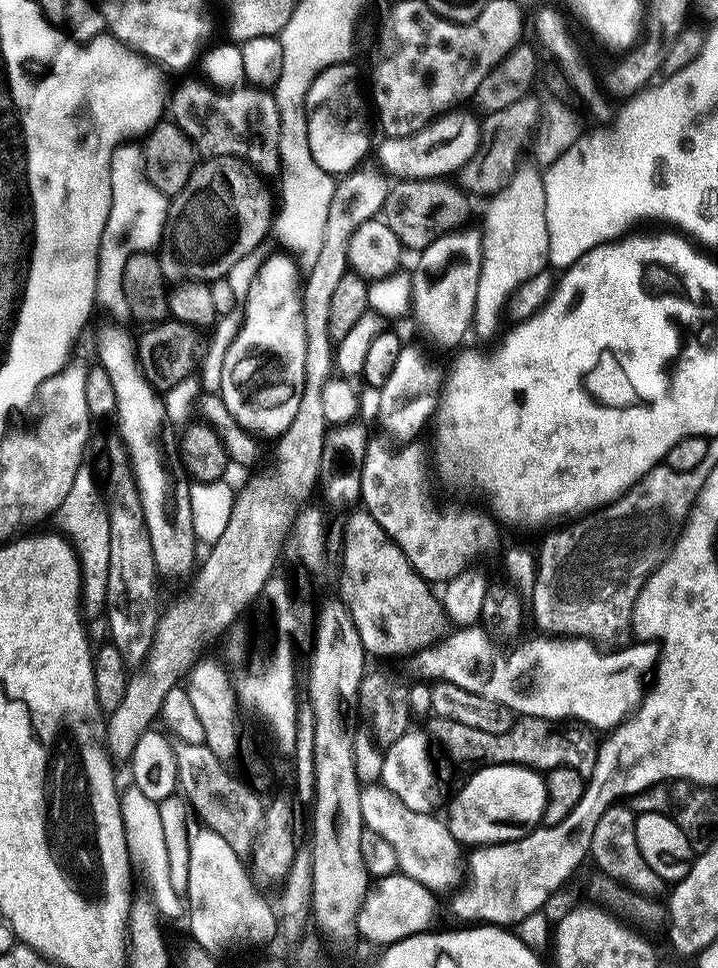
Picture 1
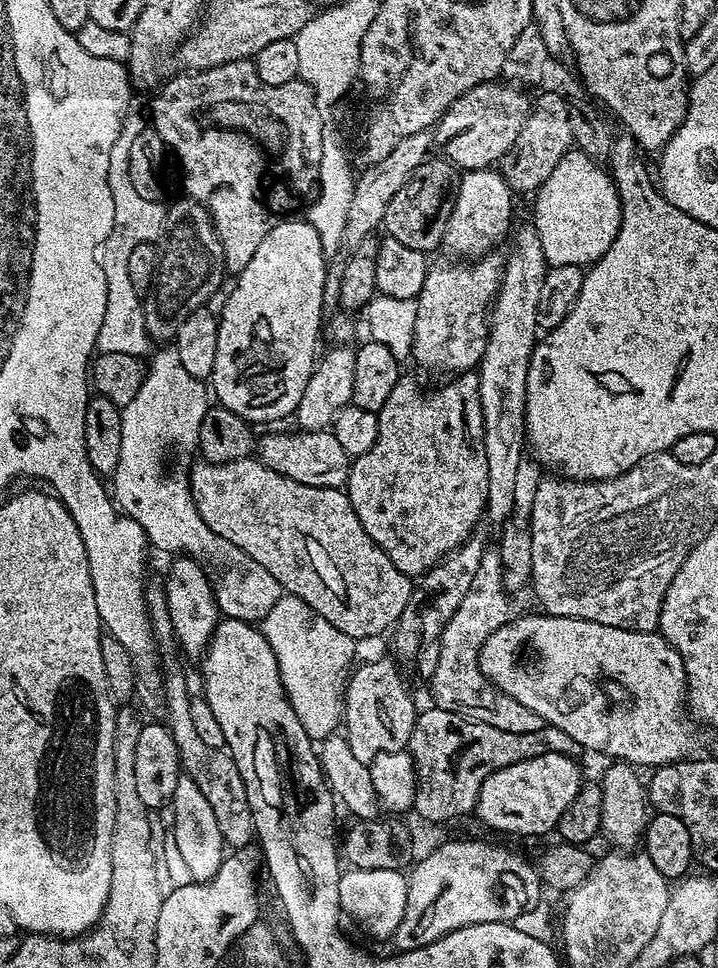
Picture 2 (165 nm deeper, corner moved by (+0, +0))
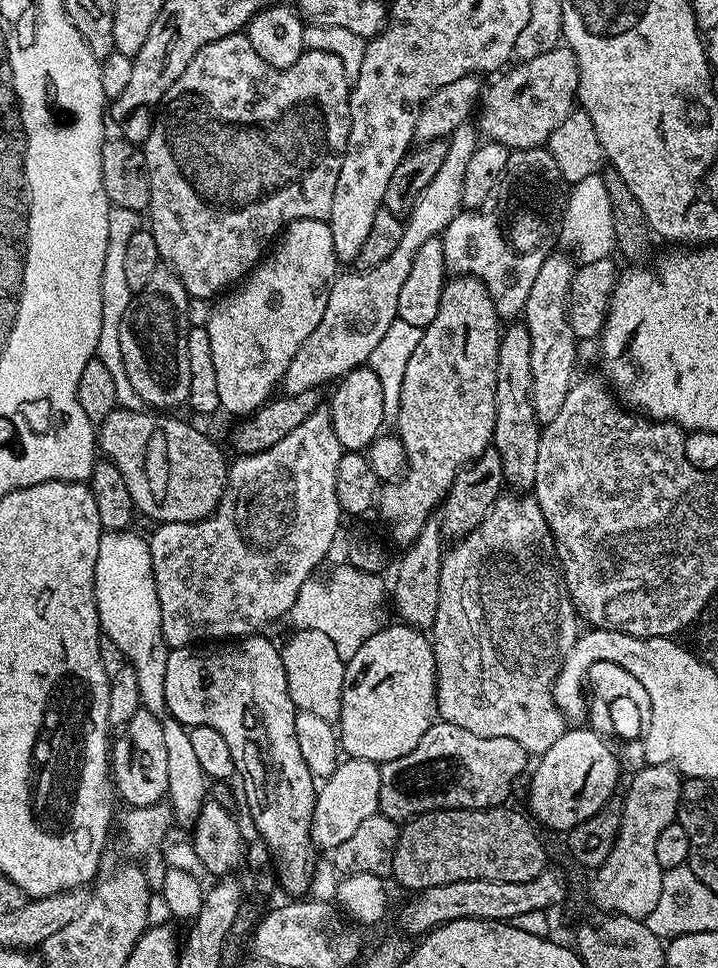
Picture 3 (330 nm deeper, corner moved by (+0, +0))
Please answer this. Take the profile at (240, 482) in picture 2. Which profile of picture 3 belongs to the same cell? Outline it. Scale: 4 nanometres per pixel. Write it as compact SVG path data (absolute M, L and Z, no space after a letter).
M115 407L107 418L98 424L98 448L103 459L109 460L122 474L126 490L130 490L133 509L160 524L205 520L216 509L228 485L229 461L224 452L204 432L192 424L179 420L176 414L157 414L152 410L133 410Z

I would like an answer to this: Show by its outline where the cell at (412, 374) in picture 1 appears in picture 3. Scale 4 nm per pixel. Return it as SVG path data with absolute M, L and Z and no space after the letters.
M547 147L509 151L504 173L500 176L499 185L487 207L483 210L461 210L452 219L450 226L444 228L442 239L445 269L457 276L478 278L484 283L486 290L490 290L490 298L503 319L515 321L523 313L538 270L557 247L565 199L565 178Z

